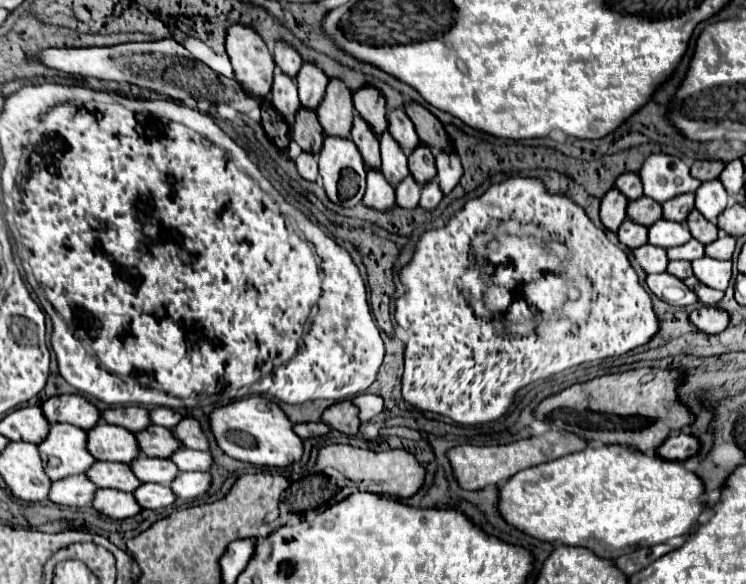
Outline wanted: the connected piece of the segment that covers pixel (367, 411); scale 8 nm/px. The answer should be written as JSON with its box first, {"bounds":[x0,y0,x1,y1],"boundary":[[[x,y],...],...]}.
{"bounds":[354,393,384,421],"boundary":[[[370,393],[354,397],[354,405],[360,409],[362,421],[370,421],[384,411],[384,399],[378,397],[378,395],[370,395]]]}

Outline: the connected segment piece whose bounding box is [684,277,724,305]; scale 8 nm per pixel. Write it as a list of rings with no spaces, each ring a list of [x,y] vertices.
[[[688,277],[688,279],[684,279],[684,283],[690,289],[696,291],[696,295],[700,297],[700,303],[704,303],[704,305],[716,305],[724,297],[724,291],[718,291],[718,289],[712,289],[712,287],[704,287],[704,283],[700,283],[696,277]]]

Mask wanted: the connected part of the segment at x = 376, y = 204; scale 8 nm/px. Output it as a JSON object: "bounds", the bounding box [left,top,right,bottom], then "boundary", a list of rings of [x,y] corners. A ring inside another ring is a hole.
{"bounds":[364,169,394,209],"boundary":[[[368,169],[366,173],[366,193],[364,205],[374,209],[390,209],[394,207],[394,187],[382,177],[380,169]]]}

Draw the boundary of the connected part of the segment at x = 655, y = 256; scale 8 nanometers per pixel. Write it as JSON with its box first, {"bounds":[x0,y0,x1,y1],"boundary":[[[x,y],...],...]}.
{"bounds":[634,243,670,273],"boundary":[[[650,243],[634,249],[634,255],[646,273],[664,273],[670,263],[666,249],[650,245]]]}

